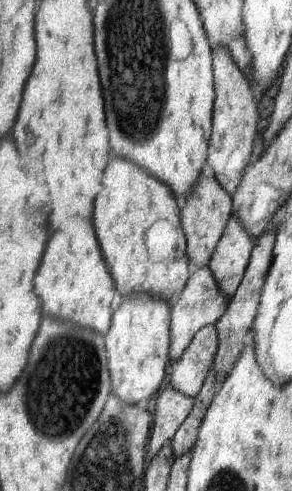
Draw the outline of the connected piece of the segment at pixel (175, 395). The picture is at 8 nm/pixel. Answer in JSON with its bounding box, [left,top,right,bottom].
[146,383,193,456]

